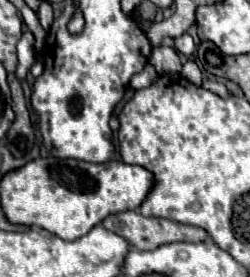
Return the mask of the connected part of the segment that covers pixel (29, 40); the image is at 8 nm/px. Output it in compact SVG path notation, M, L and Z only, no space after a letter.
M26 30L22 40L18 42L18 60L20 60L20 64L18 64L16 76L20 80L24 80L26 74L30 72L32 64L36 62L36 56L34 56L34 34L30 30Z

